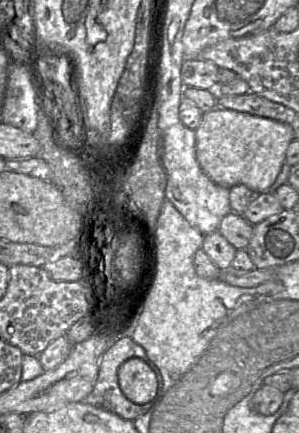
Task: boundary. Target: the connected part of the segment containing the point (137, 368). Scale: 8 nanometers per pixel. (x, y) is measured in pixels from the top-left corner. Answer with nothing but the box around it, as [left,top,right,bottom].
[118,357,158,404]

